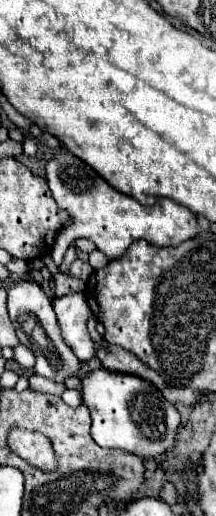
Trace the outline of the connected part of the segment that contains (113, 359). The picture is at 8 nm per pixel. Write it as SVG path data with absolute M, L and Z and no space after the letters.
M95 345L95 355L99 357L99 361L103 363L105 369L109 371L117 371L117 373L127 373L127 375L137 375L149 383L153 383L157 389L167 389L165 381L151 369L151 367L145 367L145 363L141 363L133 353L117 347L117 345L105 345L105 347L99 347Z

